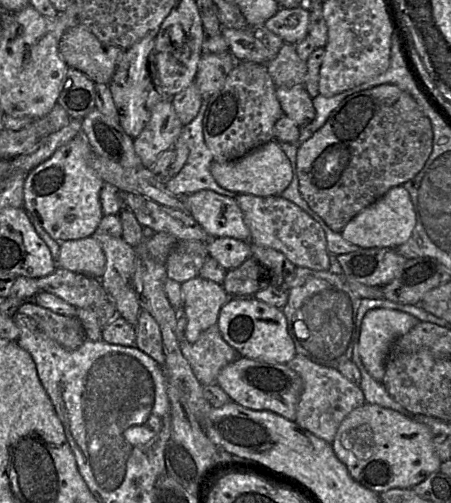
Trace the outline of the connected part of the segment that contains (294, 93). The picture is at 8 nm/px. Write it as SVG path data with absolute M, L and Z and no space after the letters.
M304 85L277 87L276 96L284 114L299 127L305 127L314 120L316 111Z

